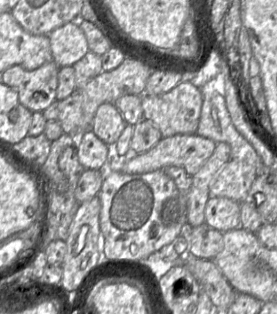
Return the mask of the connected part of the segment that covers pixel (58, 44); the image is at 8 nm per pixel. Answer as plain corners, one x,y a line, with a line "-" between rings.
78,21
68,22
48,34
53,60
59,67
73,66
89,52

